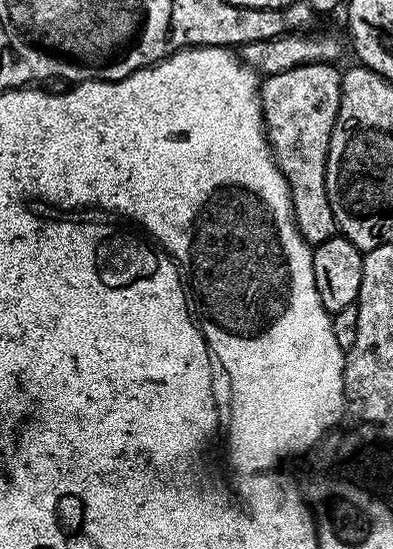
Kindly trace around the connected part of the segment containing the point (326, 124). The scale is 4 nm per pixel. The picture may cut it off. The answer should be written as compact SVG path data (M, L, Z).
M336 64L294 66L292 70L282 70L282 74L263 77L258 88L268 146L292 192L296 229L310 246L326 242L338 232L326 194L326 162L330 134L340 109L341 75Z

